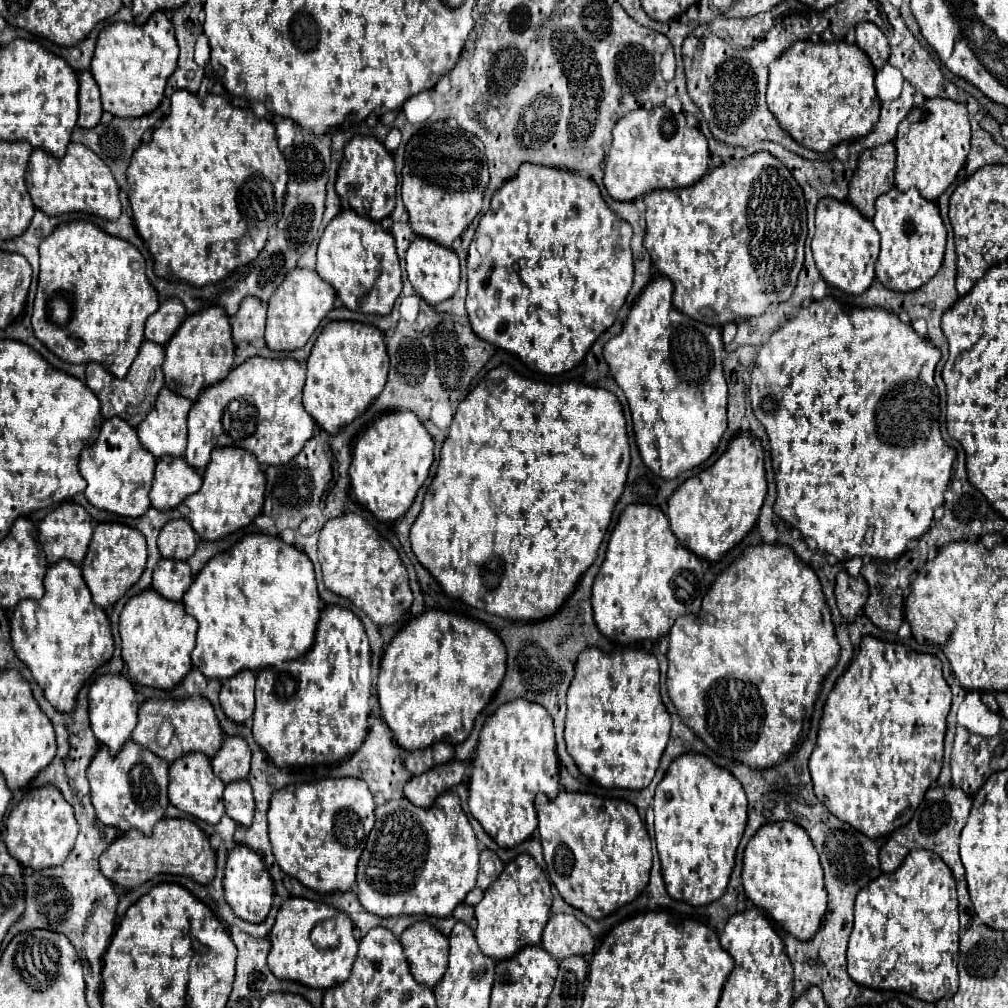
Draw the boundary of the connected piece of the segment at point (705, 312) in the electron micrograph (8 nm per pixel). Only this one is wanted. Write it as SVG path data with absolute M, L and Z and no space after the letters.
M759 151L759 153L753 153L753 155L743 157L743 159L731 159L729 163L719 165L713 171L705 173L703 179L697 181L691 187L675 189L675 191L659 191L657 189L657 191L647 193L643 197L643 201L647 205L645 249L649 251L659 273L665 275L673 283L673 305L675 305L675 309L683 311L685 315L689 315L695 321L721 327L721 325L731 323L731 321L763 315L773 303L781 303L781 301L787 301L791 297L795 283L797 283L797 275L803 267L803 245L805 245L805 237L807 237L807 211L805 211L805 199L803 199L801 187L797 185L797 181L789 173L789 169L779 159L775 159L771 153Z

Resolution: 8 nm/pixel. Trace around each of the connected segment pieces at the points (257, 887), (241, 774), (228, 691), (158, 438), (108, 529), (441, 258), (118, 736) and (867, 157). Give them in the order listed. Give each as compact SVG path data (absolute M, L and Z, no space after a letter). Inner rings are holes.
M235 845L229 855L227 855L227 865L225 865L225 879L223 879L223 887L225 887L225 899L229 903L229 907L235 911L237 917L249 921L249 923L261 923L273 903L273 879L269 875L269 871L265 869L265 863L261 859L259 853L255 853L251 847L247 845Z
M225 737L221 749L211 759L213 771L217 777L221 777L223 783L231 783L237 779L247 779L249 775L249 761L251 751L243 737Z
M241 671L239 675L233 675L231 679L223 681L219 699L223 713L235 721L235 723L245 723L251 719L253 709L255 709L255 675L253 671Z
M167 385L159 391L153 411L137 425L137 435L157 459L163 455L183 455L187 445L187 413L191 401L177 395Z
M111 521L97 523L85 561L81 563L83 579L93 595L93 601L99 607L107 607L113 605L117 599L121 599L127 593L127 589L139 581L145 561L147 561L147 545L141 531L123 523Z
M415 237L413 243L407 249L405 259L407 259L405 269L407 269L407 275L409 275L409 281L411 281L413 289L429 305L437 305L437 303L449 299L457 291L457 285L459 285L459 259L457 259L453 249L443 247L435 241L423 239L423 237Z
M111 673L111 675L101 675L89 689L89 717L91 717L91 729L97 737L99 743L107 745L109 751L115 755L119 747L131 737L131 731L137 723L137 697L131 681L123 677L121 673Z
M893 141L865 149L849 181L847 201L867 219L875 213L875 199L893 187L895 145Z

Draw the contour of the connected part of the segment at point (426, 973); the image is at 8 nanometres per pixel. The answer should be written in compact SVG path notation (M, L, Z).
M417 921L401 933L399 941L409 961L411 975L419 983L435 987L435 983L439 983L439 979L447 971L447 937L427 921Z

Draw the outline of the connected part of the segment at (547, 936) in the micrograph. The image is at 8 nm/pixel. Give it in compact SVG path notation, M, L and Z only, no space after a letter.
M553 913L543 929L541 945L557 961L571 955L589 955L595 949L595 939L591 931L573 915Z

